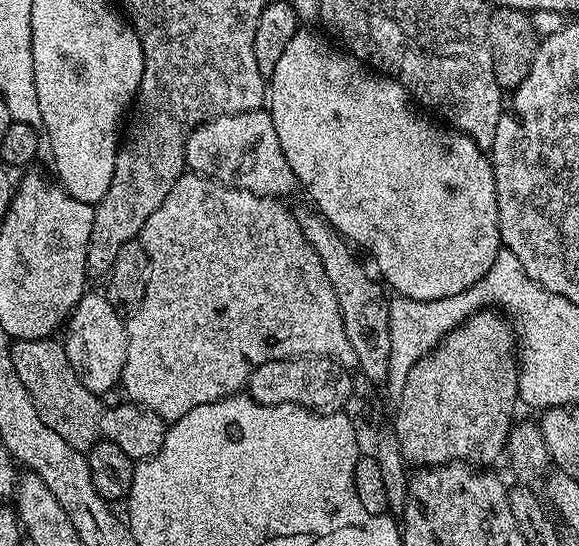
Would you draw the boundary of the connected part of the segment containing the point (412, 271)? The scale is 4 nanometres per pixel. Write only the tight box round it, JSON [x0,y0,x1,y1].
[267,31,503,301]

